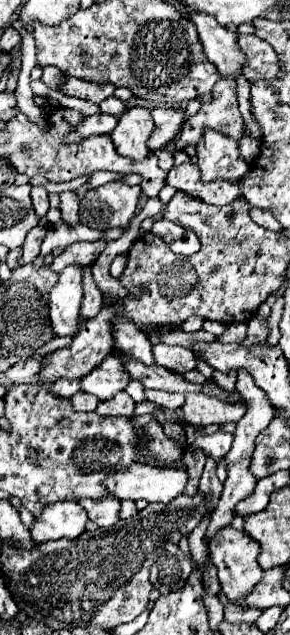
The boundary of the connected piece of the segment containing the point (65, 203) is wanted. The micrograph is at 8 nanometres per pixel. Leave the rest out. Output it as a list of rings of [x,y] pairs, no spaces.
[[[64,191],[64,193],[60,193],[62,221],[64,221],[66,225],[70,225],[70,227],[74,227],[74,225],[80,223],[80,219],[78,219],[78,213],[80,213],[78,201],[80,201],[80,199],[78,199],[76,191]]]

